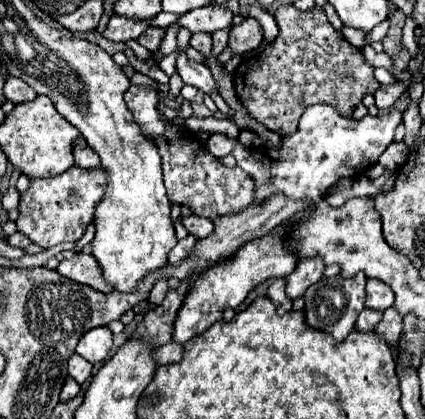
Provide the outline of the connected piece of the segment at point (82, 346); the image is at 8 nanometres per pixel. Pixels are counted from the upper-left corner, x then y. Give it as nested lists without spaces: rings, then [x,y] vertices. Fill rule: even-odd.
[[[99,326],[89,330],[77,344],[77,354],[89,360],[91,364],[101,364],[109,358],[113,346],[113,334],[107,326]]]

